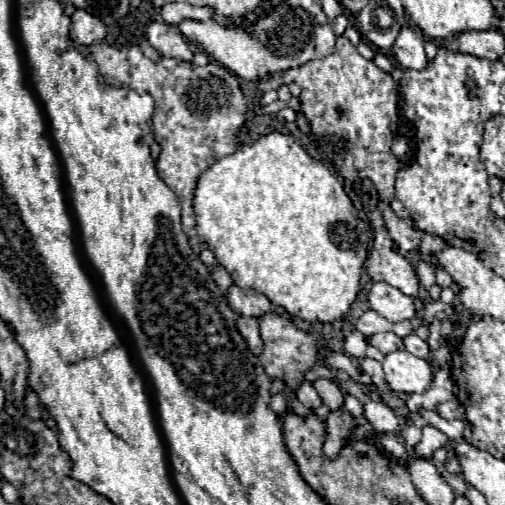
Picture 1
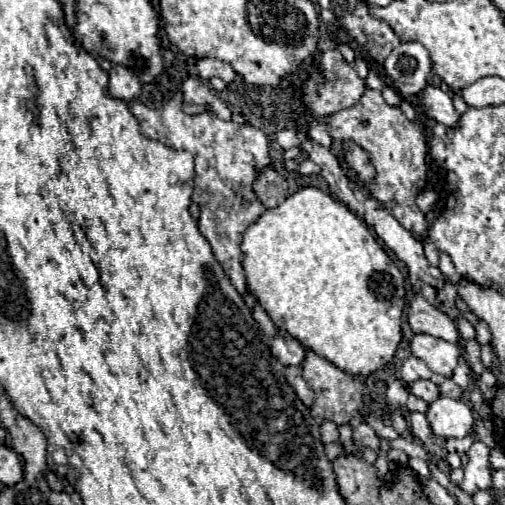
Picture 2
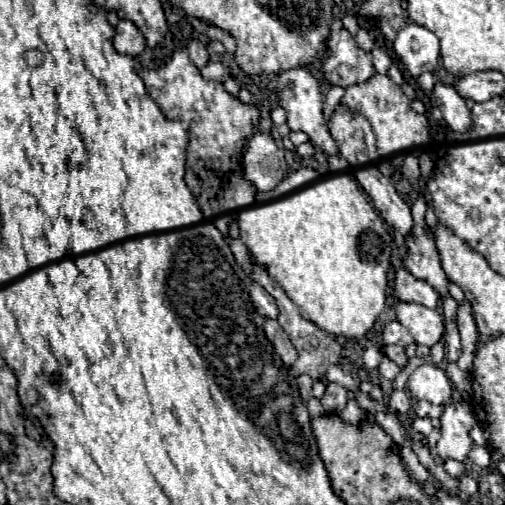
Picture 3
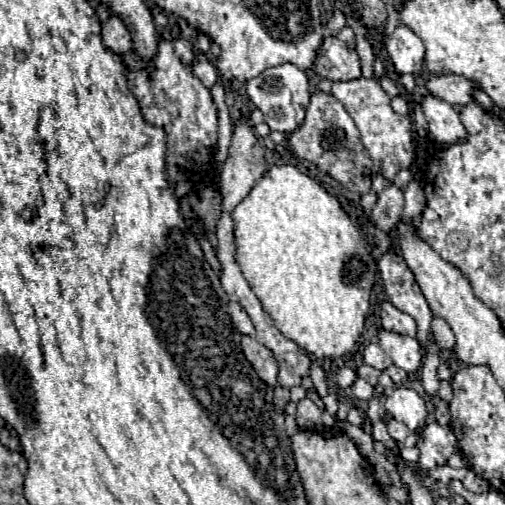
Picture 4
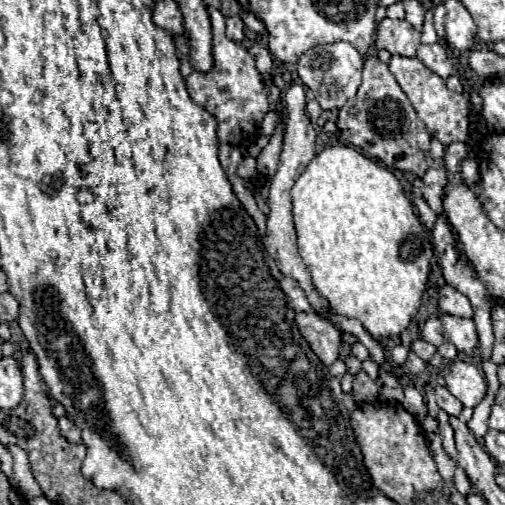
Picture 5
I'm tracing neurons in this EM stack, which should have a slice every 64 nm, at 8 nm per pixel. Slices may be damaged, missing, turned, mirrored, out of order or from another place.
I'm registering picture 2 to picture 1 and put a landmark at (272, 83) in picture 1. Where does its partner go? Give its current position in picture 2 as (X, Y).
(300, 137)

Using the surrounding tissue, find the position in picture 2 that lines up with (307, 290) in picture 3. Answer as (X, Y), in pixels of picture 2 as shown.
(324, 333)

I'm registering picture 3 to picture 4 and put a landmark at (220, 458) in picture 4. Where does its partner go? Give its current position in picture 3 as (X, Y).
(245, 442)

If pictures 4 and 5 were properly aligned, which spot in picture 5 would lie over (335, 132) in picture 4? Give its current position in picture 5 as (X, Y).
(388, 110)

